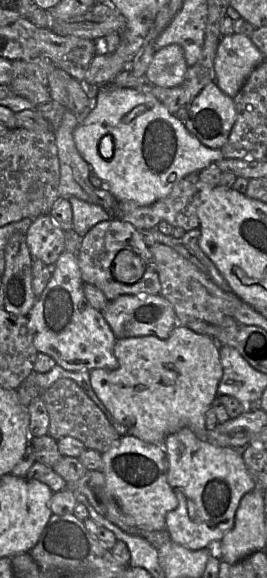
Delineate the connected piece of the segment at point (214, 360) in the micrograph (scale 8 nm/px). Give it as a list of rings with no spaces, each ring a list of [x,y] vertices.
[[[177,323],[167,339],[156,336],[117,339],[114,355],[118,360],[118,368],[90,370],[90,383],[100,401],[127,428],[129,435],[150,444],[161,445],[168,435],[189,428],[200,440],[206,440],[208,430],[205,414],[218,396],[217,388],[223,375],[219,350],[220,346],[213,338]]]

